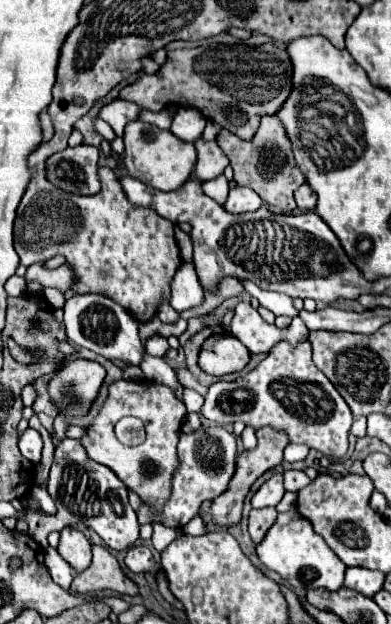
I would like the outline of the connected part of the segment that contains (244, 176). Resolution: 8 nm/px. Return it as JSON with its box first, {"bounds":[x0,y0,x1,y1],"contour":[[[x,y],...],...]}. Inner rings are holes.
{"bounds":[216,115,306,213],"contour":[[[274,115],[262,117],[260,129],[252,141],[242,141],[234,133],[222,129],[216,137],[216,143],[230,159],[230,167],[234,169],[234,181],[238,185],[254,189],[262,197],[264,203],[274,205],[282,213],[292,213],[296,209],[296,201],[292,195],[294,195],[294,189],[298,189],[306,179],[294,167],[294,155],[290,149],[290,141],[286,137],[284,127]]]}

